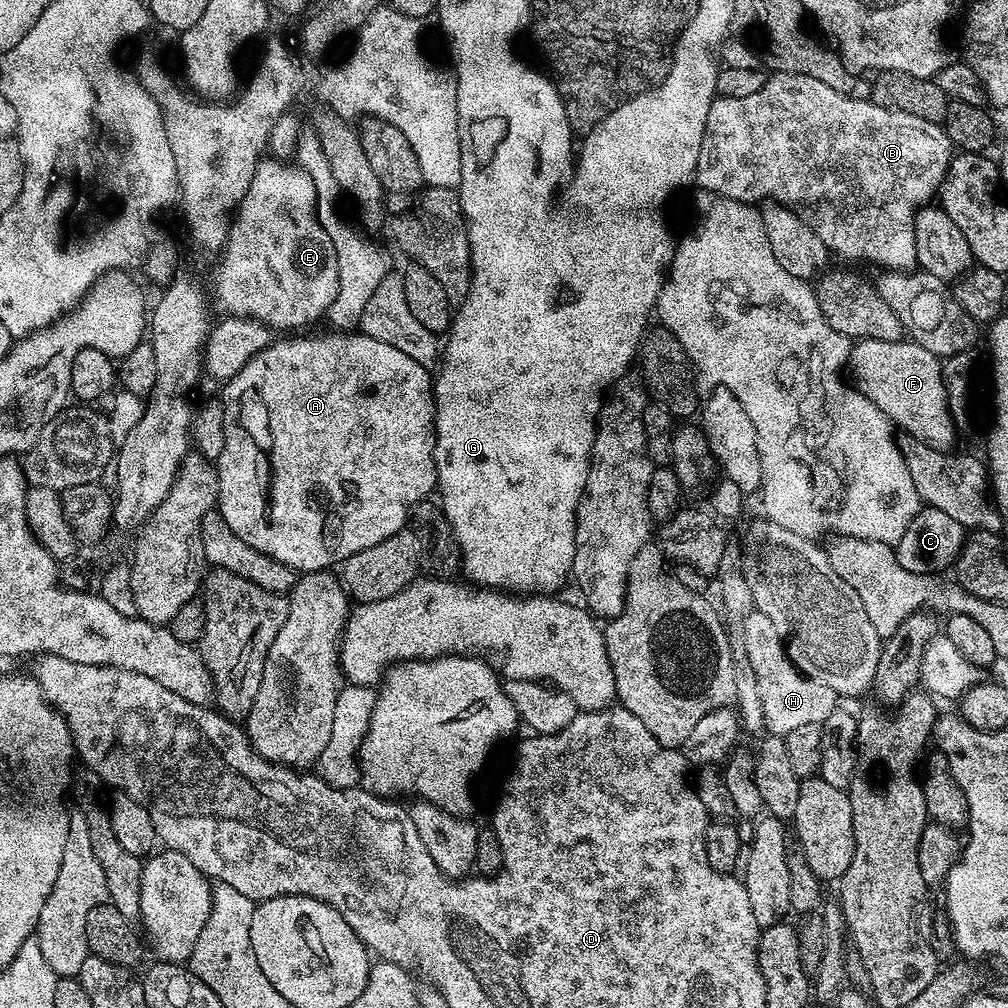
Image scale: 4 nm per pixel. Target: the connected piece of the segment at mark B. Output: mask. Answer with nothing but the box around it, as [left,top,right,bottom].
[694,72,954,270]

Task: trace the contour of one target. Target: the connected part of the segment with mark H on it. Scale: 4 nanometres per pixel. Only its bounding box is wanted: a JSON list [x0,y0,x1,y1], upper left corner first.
[743,610,838,738]

